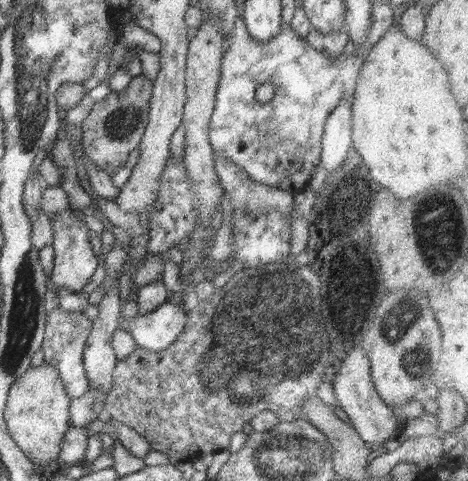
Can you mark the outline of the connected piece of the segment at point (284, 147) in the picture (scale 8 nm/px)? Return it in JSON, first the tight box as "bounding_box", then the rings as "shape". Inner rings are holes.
{"bounding_box":[209,17,365,194],"shape":[[[242,17],[236,18],[229,35],[230,39],[223,45],[215,107],[209,124],[213,153],[221,153],[247,172],[252,180],[264,186],[298,194],[308,189],[320,163],[323,129],[328,117],[344,99],[355,93],[357,78],[365,61],[364,53],[358,49],[350,55],[342,53],[332,59],[302,41],[290,25],[283,25],[273,39],[260,43],[250,37]],[[264,83],[271,83],[276,91],[271,101],[262,105],[256,101],[254,94]]]}

